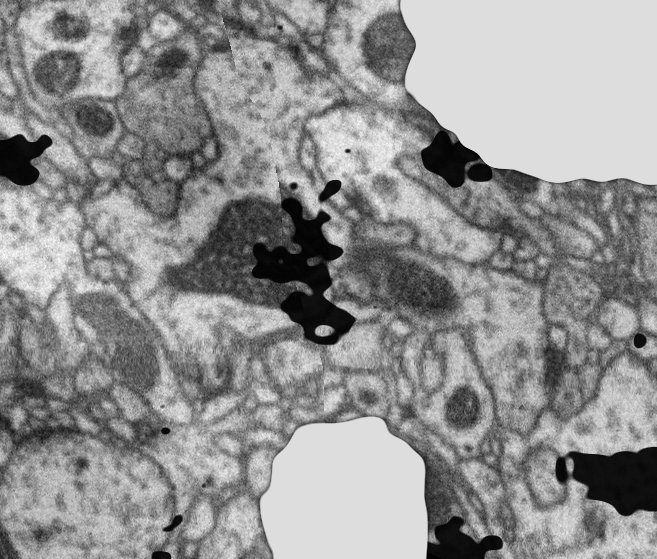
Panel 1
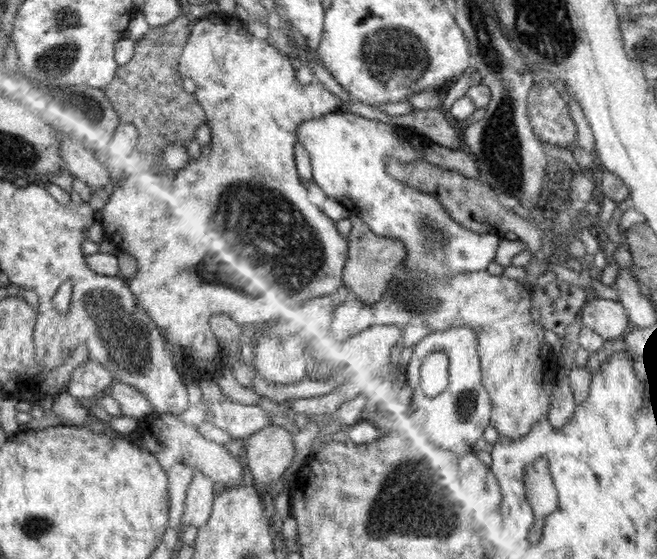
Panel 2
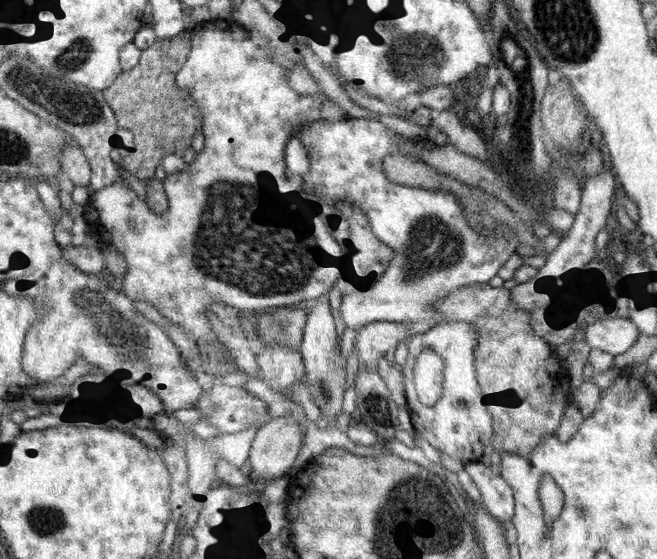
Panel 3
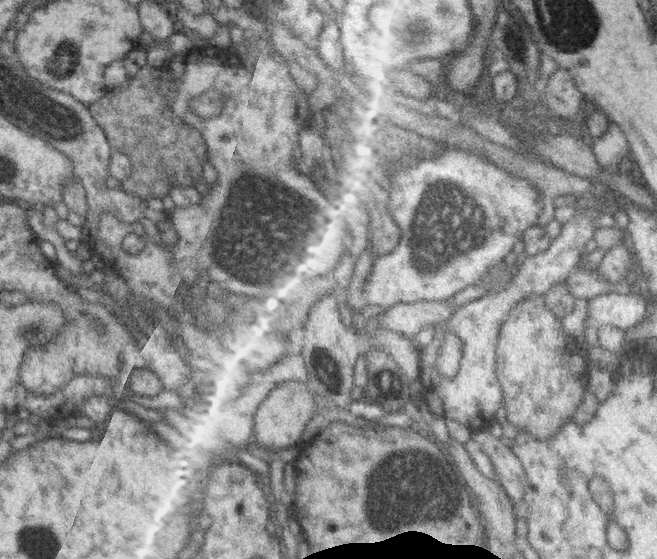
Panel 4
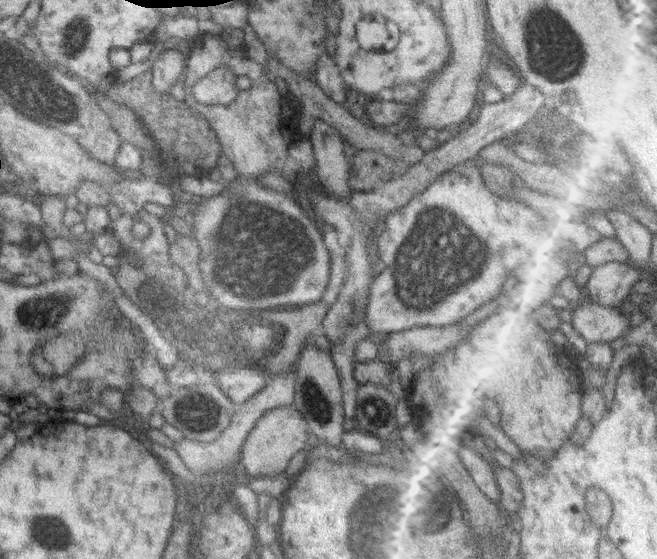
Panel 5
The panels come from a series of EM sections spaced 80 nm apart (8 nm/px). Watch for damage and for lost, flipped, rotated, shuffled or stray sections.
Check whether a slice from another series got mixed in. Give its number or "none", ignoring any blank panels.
none

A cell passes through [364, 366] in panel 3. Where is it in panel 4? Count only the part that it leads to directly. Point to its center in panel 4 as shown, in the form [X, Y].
[408, 320]

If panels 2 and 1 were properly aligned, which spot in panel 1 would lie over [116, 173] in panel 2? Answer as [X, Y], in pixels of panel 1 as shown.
[106, 179]

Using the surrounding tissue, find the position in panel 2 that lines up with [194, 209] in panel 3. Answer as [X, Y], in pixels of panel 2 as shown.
[205, 213]

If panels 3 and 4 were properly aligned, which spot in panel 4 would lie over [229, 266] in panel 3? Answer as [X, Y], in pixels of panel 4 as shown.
[237, 257]

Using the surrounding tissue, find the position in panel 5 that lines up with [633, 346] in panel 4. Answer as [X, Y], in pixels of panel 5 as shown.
[626, 360]

